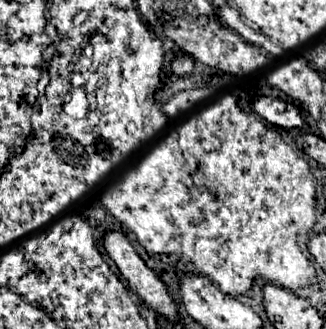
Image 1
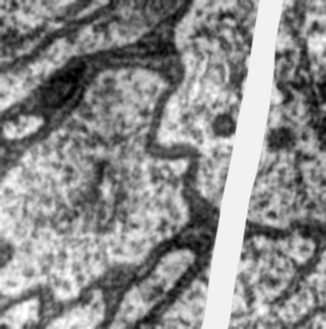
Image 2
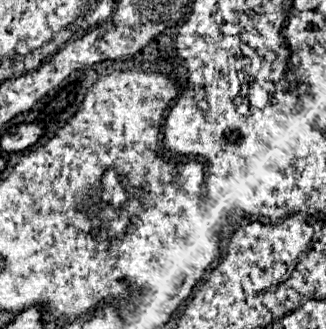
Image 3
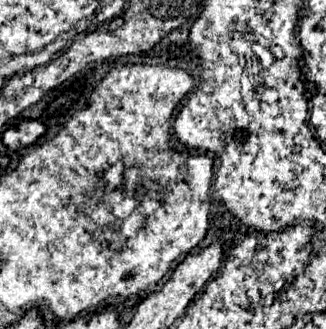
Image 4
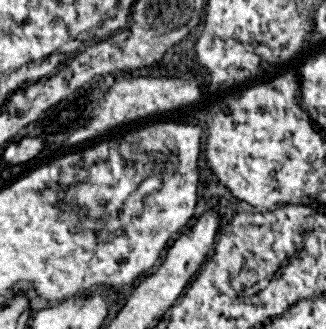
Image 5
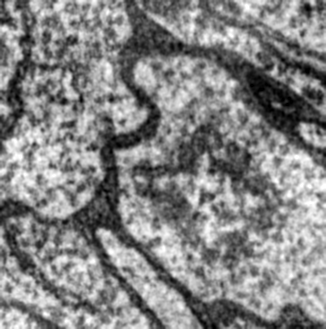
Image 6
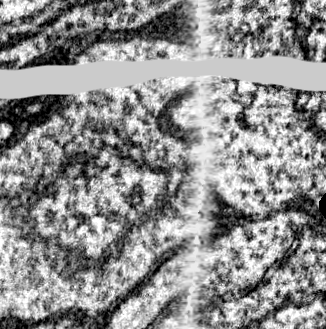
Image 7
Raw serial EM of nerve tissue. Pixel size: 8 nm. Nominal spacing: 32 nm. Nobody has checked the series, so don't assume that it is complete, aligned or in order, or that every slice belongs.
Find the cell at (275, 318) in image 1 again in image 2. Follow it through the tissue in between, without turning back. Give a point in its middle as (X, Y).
(17, 324)

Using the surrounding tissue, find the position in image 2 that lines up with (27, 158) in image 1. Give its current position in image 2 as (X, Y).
(316, 152)

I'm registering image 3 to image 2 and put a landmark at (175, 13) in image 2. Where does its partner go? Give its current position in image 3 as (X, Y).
(176, 22)

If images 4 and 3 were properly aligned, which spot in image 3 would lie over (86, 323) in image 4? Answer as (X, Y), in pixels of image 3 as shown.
(81, 327)

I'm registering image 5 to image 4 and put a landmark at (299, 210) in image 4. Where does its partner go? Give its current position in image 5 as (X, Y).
(291, 191)

